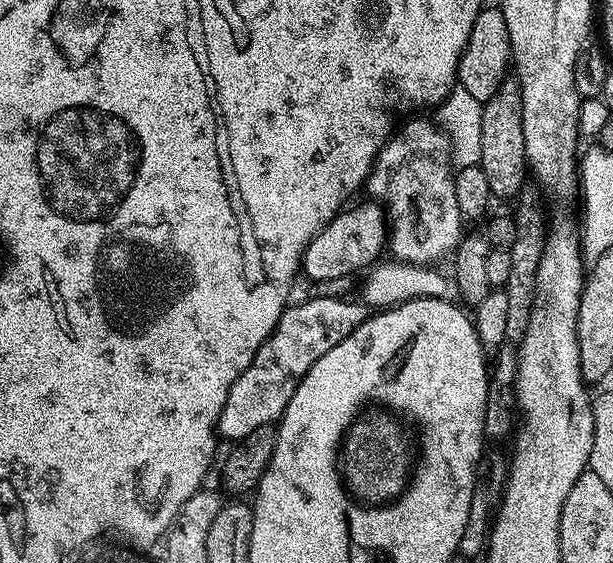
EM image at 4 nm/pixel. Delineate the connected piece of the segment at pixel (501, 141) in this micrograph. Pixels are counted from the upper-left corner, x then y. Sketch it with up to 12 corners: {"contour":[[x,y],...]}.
{"contour":[[506,78],[483,101],[480,168],[493,197],[529,175],[522,90]]}

